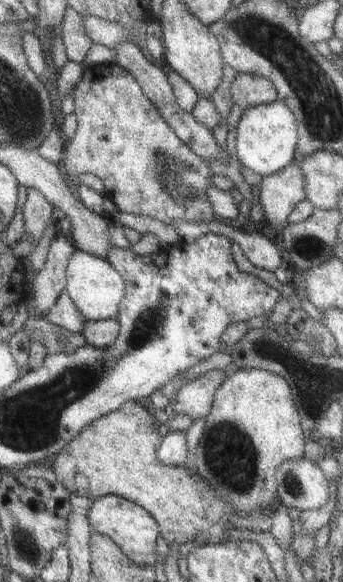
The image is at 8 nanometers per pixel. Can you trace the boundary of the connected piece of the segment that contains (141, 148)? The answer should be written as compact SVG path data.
M115 63L84 65L80 80L73 85L70 96L74 102L76 128L61 155L66 177L81 173L96 175L104 185L104 195L114 203L115 210L150 217L155 223L170 227L170 231L178 221L199 223L213 220L210 203L206 203L206 189L211 185L208 164L168 129L166 121L152 108L141 87L126 70Z

